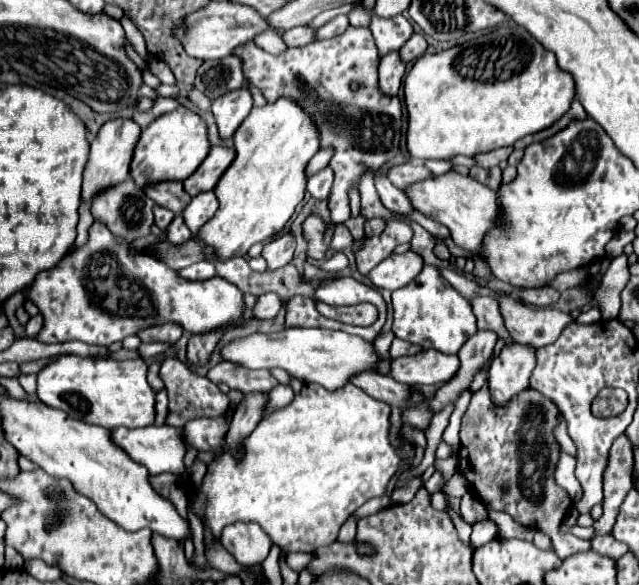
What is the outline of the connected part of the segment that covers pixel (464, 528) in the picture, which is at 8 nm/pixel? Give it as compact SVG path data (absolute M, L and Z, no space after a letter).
M451 506L448 507L447 509L447 513L450 515L455 528L457 529L459 538L461 539L461 541L463 541L464 543L467 543L467 545L469 545L470 549L472 551L474 551L474 547L470 541L470 535L472 532L472 526L468 523L466 523L461 516L455 511L453 510L453 508Z

